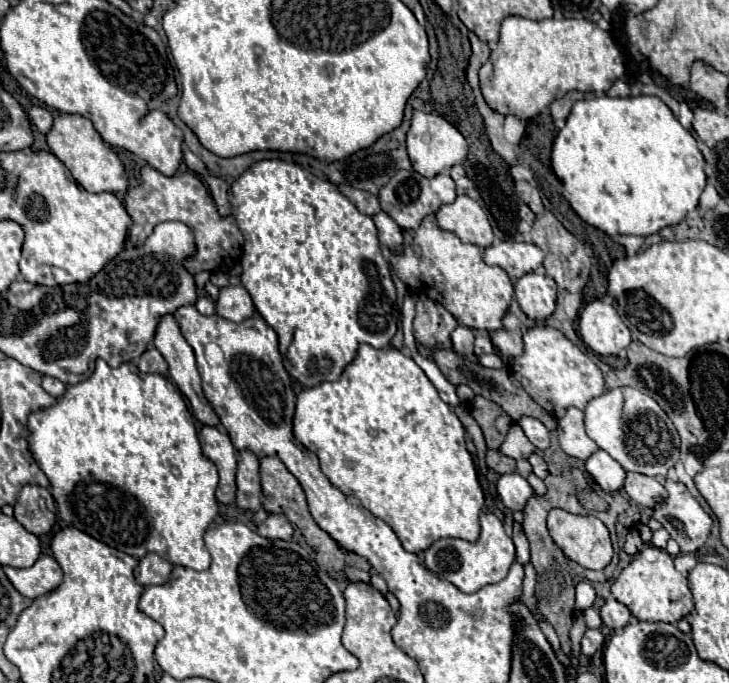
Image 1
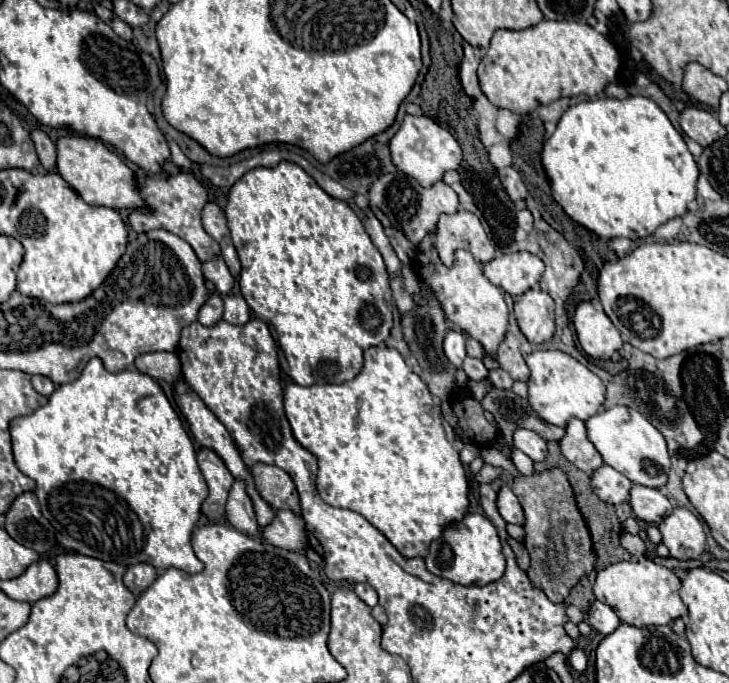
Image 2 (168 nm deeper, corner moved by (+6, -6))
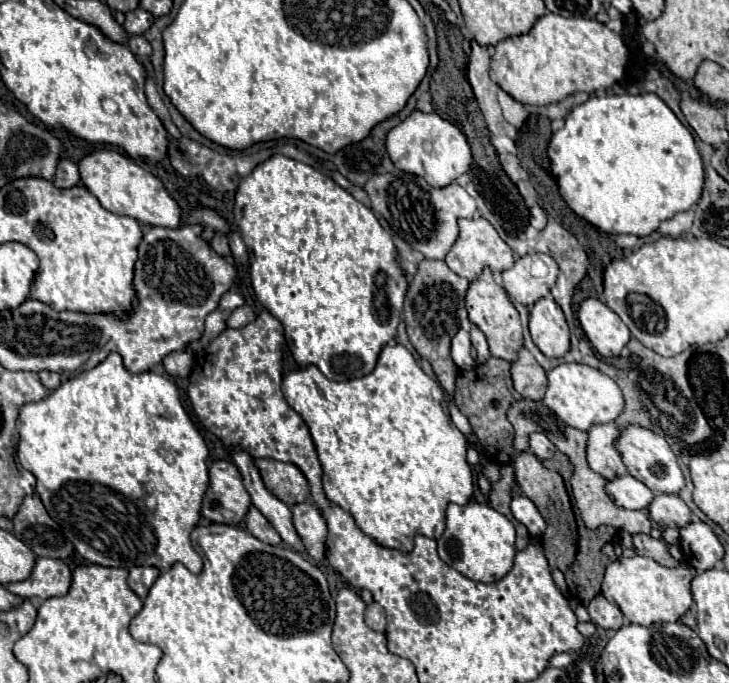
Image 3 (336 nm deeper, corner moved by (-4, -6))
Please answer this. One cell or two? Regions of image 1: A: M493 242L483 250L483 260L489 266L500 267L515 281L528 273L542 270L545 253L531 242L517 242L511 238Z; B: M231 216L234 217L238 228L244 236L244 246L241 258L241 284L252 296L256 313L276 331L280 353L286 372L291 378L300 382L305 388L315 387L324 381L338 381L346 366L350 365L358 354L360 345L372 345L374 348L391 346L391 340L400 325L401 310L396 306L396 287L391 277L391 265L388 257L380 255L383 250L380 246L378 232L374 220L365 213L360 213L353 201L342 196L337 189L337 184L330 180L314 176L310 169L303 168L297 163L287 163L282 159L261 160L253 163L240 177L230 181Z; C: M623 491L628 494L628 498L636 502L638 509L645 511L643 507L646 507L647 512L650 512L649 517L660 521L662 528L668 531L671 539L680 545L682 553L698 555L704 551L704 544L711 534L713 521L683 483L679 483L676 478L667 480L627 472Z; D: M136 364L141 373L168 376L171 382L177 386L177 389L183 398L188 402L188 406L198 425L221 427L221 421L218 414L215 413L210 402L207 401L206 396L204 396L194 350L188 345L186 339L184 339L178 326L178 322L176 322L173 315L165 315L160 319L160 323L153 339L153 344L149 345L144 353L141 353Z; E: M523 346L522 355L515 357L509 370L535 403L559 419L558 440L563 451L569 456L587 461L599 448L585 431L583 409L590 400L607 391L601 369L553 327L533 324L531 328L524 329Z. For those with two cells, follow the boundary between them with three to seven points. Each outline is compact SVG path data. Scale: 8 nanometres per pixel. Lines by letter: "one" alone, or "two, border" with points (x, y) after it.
A: one
B: one
C: two, border (662, 479), (666, 497), (649, 511)
D: two, border (152, 345), (163, 356), (168, 366), (168, 375)
E: two, border (582, 410), (576, 406), (571, 406), (559, 420)

